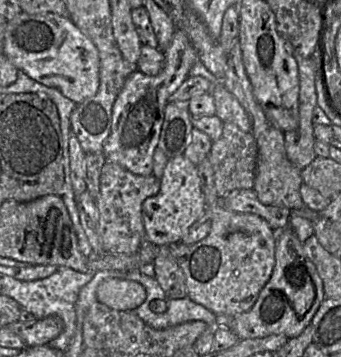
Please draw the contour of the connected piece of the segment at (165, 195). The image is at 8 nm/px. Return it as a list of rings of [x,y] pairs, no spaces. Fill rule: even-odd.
[[[182,155],[170,158],[160,178],[161,186],[156,195],[146,198],[142,204],[142,218],[146,232],[146,240],[158,246],[180,243],[190,227],[197,222],[206,211],[204,194],[198,175],[198,167]]]

